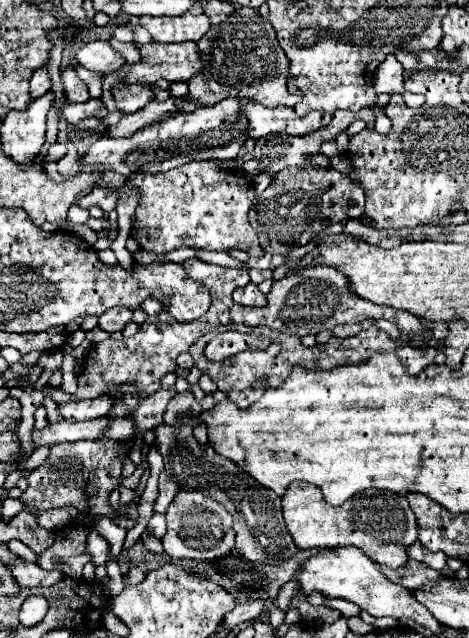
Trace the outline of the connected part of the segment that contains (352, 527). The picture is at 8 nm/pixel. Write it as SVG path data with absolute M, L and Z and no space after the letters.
M293 481L281 497L283 517L299 549L355 545L377 565L399 569L407 563L407 547L417 541L417 521L405 495L387 489L369 489L353 495L347 503L333 507L325 503L321 489L305 481Z

